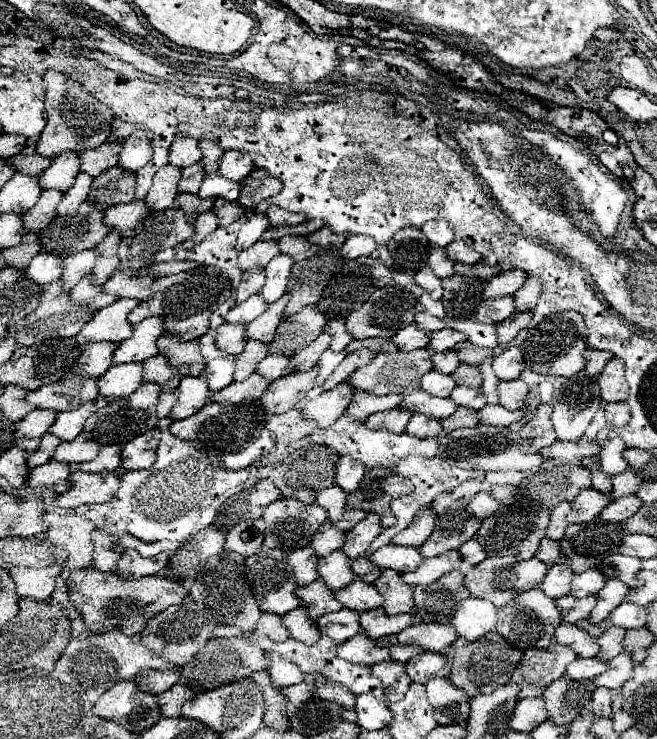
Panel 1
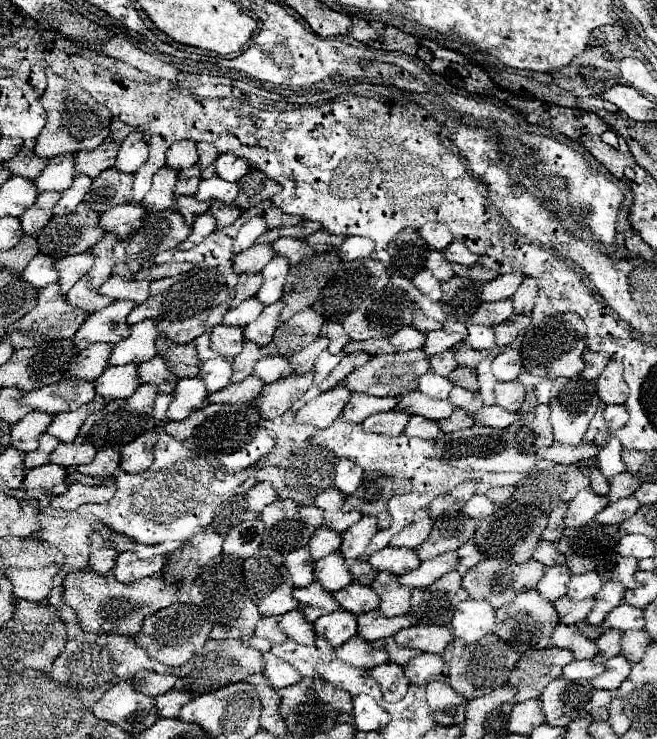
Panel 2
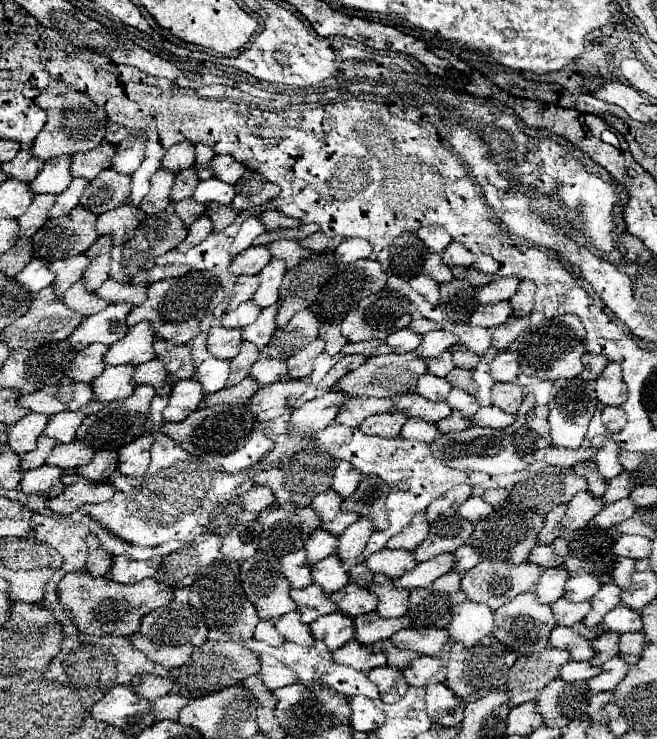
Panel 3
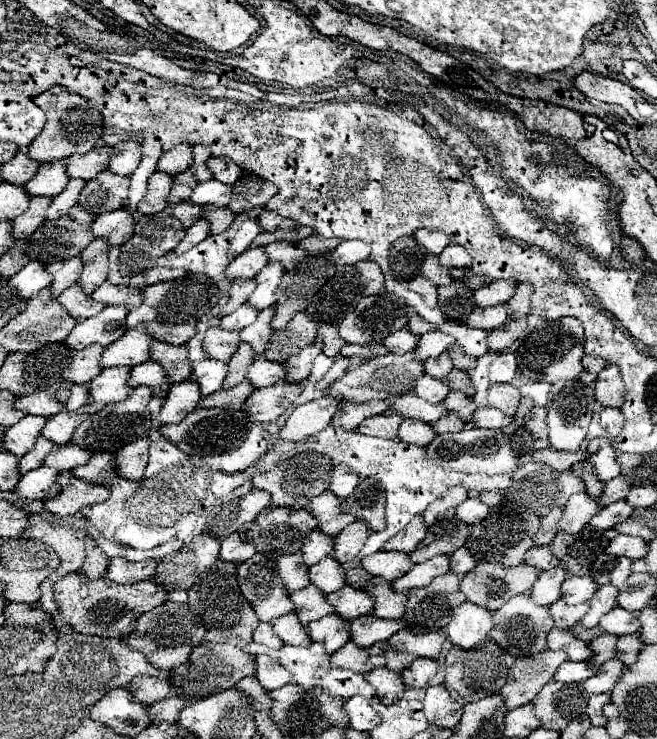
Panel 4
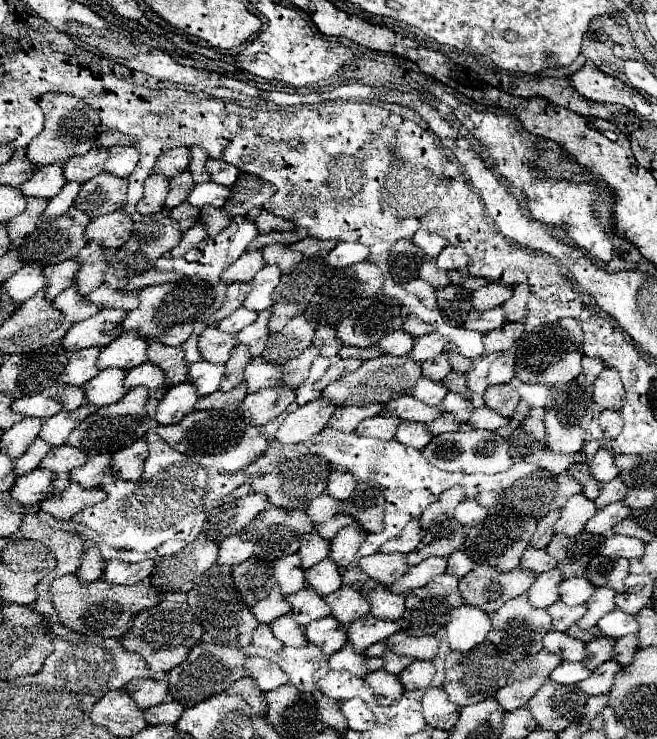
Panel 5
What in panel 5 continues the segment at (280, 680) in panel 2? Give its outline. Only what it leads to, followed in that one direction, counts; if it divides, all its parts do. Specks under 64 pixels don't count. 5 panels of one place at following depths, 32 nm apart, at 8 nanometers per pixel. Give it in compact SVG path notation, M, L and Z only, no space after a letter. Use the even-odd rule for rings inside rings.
M248 658L246 664L248 668L248 676L250 680L262 690L262 692L268 692L268 690L274 690L282 684L288 682L288 676L276 666L272 664L268 658Z

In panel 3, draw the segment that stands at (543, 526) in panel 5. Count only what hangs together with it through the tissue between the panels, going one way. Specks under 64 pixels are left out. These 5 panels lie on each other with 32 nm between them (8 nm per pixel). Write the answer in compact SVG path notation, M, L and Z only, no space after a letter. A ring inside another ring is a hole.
M556 506L546 518L544 518L544 528L540 530L538 542L540 544L552 544L552 540L560 534L560 520L564 516L564 506Z

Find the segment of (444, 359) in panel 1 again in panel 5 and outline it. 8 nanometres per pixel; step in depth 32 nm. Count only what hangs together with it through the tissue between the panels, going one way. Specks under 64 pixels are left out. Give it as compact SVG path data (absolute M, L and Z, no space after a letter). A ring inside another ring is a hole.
M440 354L440 356L436 356L432 360L426 360L422 364L422 374L428 376L430 380L436 380L436 382L440 382L448 372L450 372L450 364L448 364L446 354Z

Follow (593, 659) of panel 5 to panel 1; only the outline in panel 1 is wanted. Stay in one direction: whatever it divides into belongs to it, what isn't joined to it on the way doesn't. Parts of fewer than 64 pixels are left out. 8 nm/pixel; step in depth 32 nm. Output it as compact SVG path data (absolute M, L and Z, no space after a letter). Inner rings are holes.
M608 628L596 642L600 644L600 654L596 656L598 660L612 660L614 656L618 656L622 652L622 638L624 638L624 630L622 628Z

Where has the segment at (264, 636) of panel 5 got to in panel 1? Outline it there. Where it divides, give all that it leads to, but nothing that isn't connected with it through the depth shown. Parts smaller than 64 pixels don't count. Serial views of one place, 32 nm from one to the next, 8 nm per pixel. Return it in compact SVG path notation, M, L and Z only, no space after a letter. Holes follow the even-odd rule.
M264 612L258 620L258 628L256 628L262 636L268 636L270 640L276 640L276 642L282 642L288 638L288 632L286 628L282 626L282 620L280 616L276 614L270 614L270 612Z

